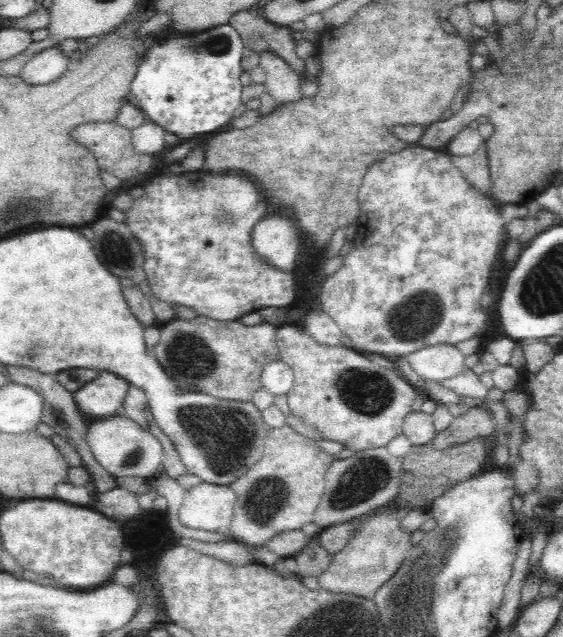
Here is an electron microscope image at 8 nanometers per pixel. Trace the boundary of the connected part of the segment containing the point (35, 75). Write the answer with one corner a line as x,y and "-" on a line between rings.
48,47
34,55
22,67
21,79
29,85
45,85
57,79
67,69
67,53

